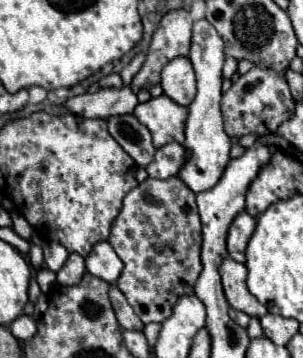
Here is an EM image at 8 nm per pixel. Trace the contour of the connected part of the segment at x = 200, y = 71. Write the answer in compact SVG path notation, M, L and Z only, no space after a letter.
M197 20L193 24L193 40L191 40L191 52L189 60L193 64L195 76L197 76L197 96L189 106L189 116L187 116L187 128L185 128L185 142L183 146L189 150L189 160L181 168L179 178L197 194L203 190L213 188L225 166L229 164L229 150L231 150L231 140L223 130L223 118L219 110L221 102L221 82L223 82L223 62L225 62L225 52L223 52L223 38L217 34L217 30L211 26L211 22Z

